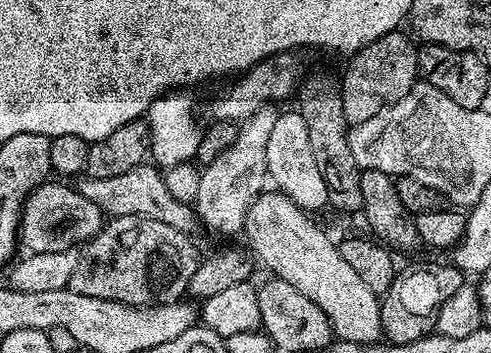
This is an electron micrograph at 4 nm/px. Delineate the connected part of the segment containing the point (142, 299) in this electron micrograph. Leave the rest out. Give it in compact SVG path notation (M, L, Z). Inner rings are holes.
M140 215L114 216L104 222L102 229L82 248L77 269L73 269L70 290L85 293L85 297L115 299L119 303L132 303L135 307L145 307L156 303L173 303L182 300L187 292L187 282L201 260L200 252L195 252L191 244L192 236L179 231L165 221L157 221Z

